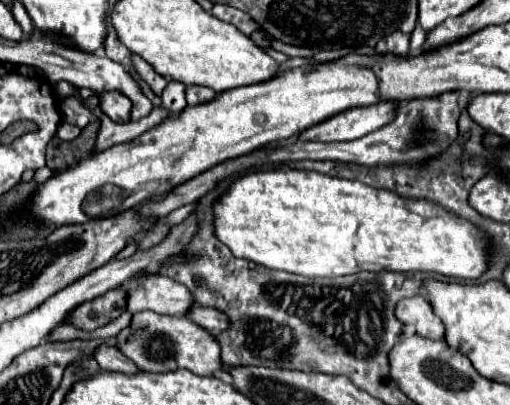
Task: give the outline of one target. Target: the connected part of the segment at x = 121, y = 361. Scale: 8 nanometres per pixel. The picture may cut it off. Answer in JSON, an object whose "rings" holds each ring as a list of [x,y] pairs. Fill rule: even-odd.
{"rings":[[[101,344],[99,348],[95,348],[93,358],[101,366],[101,370],[113,370],[113,372],[137,372],[139,370],[127,356],[123,356],[117,348],[109,344]]]}

